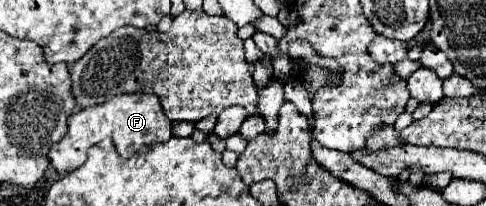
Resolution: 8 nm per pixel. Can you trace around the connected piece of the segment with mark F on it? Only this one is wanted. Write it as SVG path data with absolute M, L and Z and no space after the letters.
M120 94L94 108L82 108L68 120L68 132L50 148L50 162L58 172L70 172L84 164L86 150L104 138L112 138L120 146L120 156L130 158L140 146L166 142L172 136L172 122L166 118L160 98L154 94Z

